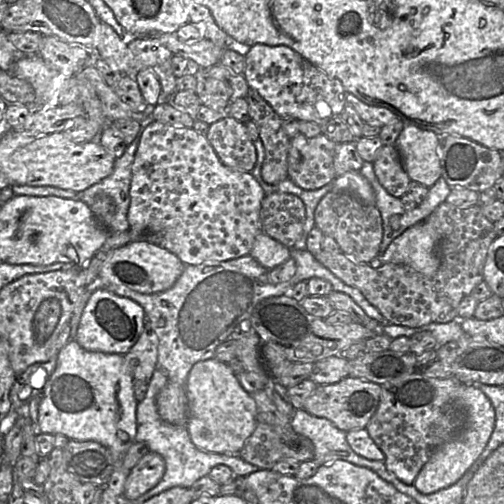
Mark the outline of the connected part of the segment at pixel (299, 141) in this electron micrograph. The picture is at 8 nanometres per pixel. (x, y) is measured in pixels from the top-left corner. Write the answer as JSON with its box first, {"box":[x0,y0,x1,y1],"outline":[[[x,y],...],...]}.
{"box":[287,133,336,190],"outline":[[[302,133],[290,138],[287,157],[288,178],[305,190],[317,190],[332,183],[336,178],[334,157],[336,143],[320,134],[316,137],[306,137]]]}

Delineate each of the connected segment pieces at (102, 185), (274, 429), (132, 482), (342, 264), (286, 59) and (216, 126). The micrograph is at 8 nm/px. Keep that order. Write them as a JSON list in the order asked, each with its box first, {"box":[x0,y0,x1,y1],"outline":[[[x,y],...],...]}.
[{"box":[9,136,139,233],"outline":[[[137,136],[131,144],[126,146],[124,153],[120,157],[117,157],[115,159],[112,172],[102,180],[98,181],[97,183],[95,183],[94,185],[90,186],[89,188],[83,191],[74,192],[72,190],[65,190],[53,186],[29,186],[29,185],[19,185],[19,184],[10,184],[9,188],[13,191],[14,194],[35,195],[35,196],[53,195],[62,198],[81,200],[89,207],[94,203],[95,197],[98,194],[107,194],[110,197],[112,197],[115,202],[115,214],[113,220],[110,222],[109,232],[120,233],[122,231],[128,231],[129,223],[127,219],[127,214],[130,204],[129,187],[132,177],[131,166],[135,157],[138,142],[139,142],[139,137]]]},{"box":[239,423,314,470],"outline":[[[257,423],[239,456],[261,470],[271,470],[277,462],[287,459],[299,463],[313,460],[314,445],[291,427]]]},{"box":[122,452,165,500],"outline":[[[148,452],[130,470],[122,497],[135,500],[155,487],[165,473],[165,461],[155,452]]]},{"box":[314,201,497,327],"outline":[[[444,201],[426,219],[437,231],[440,239],[441,264],[432,276],[426,276],[402,264],[382,263],[379,267],[371,267],[368,263],[356,263],[343,252],[321,250],[314,257],[343,283],[358,289],[390,324],[418,327],[431,322],[448,323],[458,315],[458,306],[462,299],[469,296],[472,290],[484,281],[483,271],[488,249],[497,236],[493,223],[483,215],[480,203],[461,208]]]},{"box":[242,43,347,126],"outline":[[[257,43],[242,49],[245,59],[243,76],[249,88],[257,91],[280,117],[292,116],[319,126],[340,117],[347,105],[347,92],[339,80],[315,68],[287,46]]]},{"box":[205,113,256,172],"outline":[[[221,113],[221,118],[209,124],[205,136],[225,166],[242,172],[253,169],[256,150],[242,122]]]}]

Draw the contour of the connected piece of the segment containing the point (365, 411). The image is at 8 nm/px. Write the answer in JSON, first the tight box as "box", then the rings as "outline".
{"box":[303,376,381,433],"outline":[[[348,376],[334,384],[318,385],[306,399],[303,409],[313,416],[329,420],[347,433],[367,426],[379,405],[380,395],[381,385]]]}

